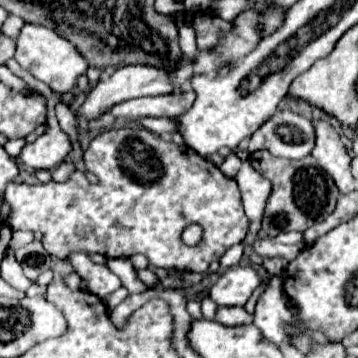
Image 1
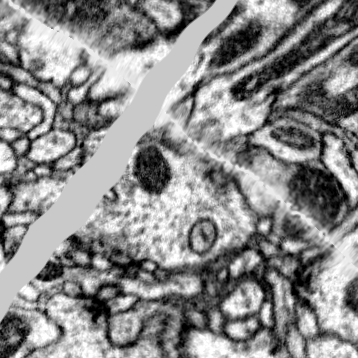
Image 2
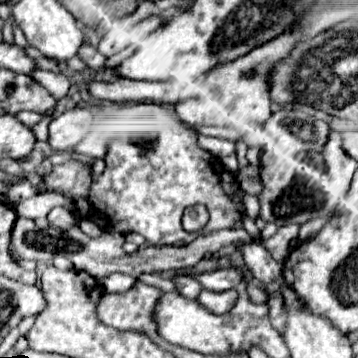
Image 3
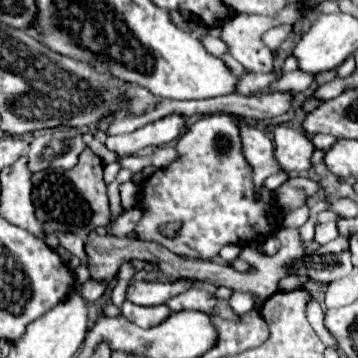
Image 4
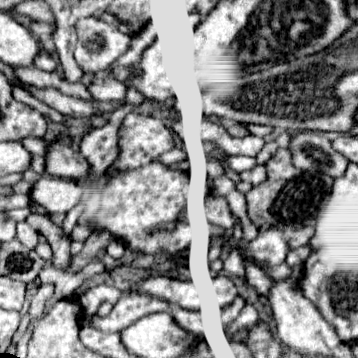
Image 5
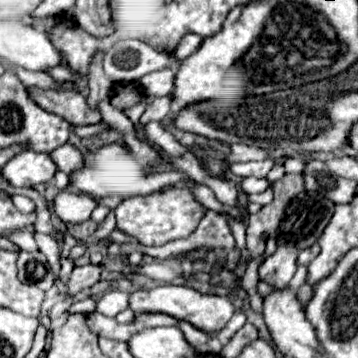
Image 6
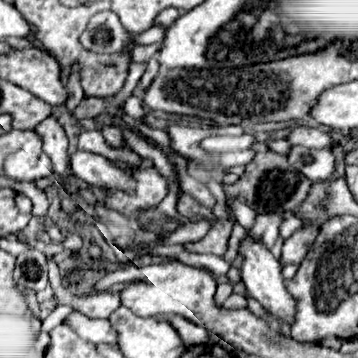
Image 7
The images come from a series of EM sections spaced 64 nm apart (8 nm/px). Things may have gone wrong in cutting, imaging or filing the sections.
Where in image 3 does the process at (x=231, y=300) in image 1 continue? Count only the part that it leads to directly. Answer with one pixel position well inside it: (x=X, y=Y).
(x=219, y=281)

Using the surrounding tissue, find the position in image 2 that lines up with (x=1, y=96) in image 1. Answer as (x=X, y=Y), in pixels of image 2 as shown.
(x=4, y=96)

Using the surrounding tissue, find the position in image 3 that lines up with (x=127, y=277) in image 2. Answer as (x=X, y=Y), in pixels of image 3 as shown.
(x=120, y=252)

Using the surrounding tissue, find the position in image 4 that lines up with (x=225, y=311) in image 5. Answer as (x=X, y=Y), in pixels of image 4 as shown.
(x=140, y=312)

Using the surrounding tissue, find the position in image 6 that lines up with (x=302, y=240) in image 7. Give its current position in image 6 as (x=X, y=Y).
(x=321, y=269)

